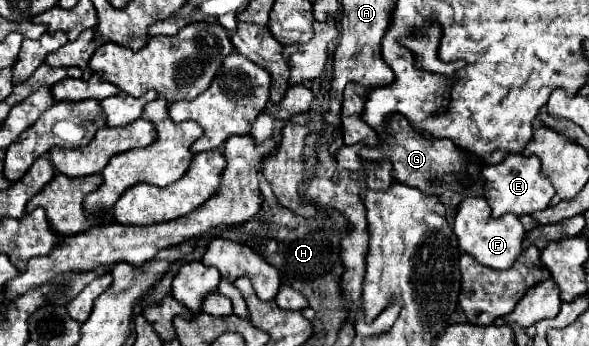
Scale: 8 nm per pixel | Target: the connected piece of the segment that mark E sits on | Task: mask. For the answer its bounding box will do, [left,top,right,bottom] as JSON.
[482,153,554,217]

